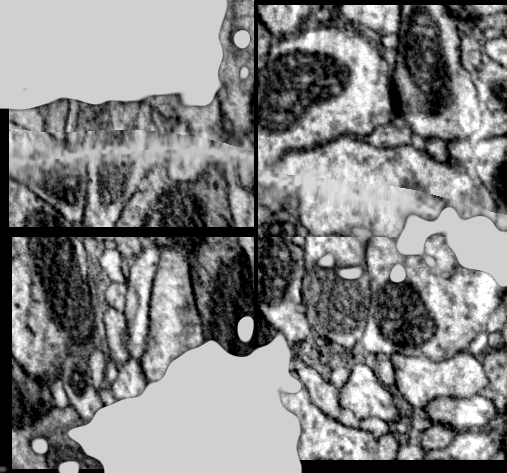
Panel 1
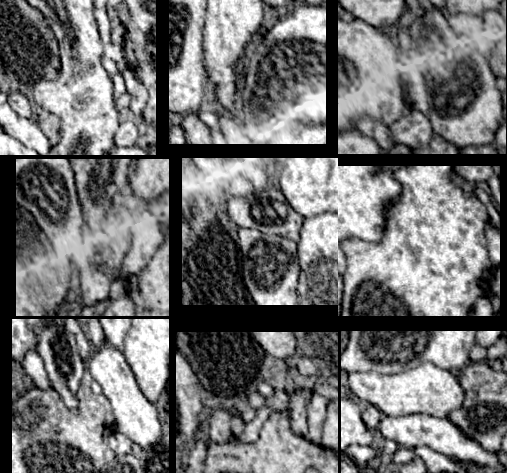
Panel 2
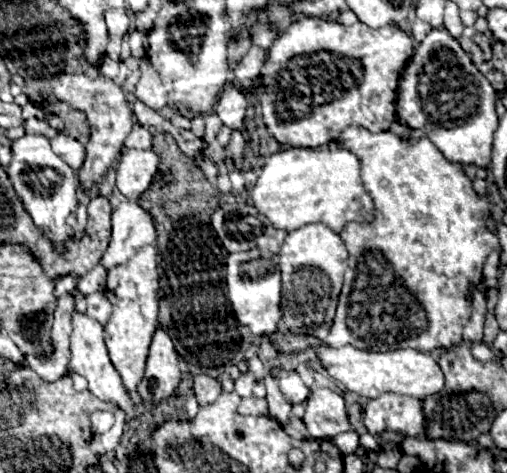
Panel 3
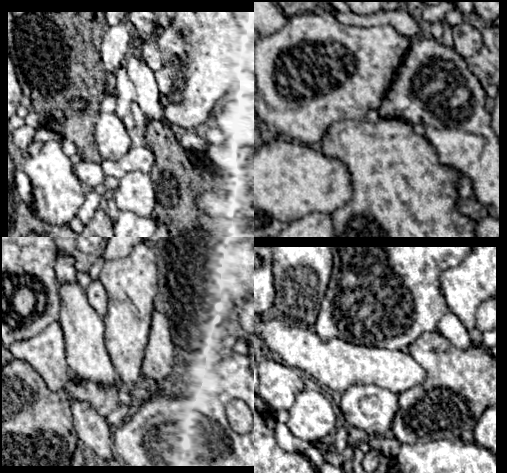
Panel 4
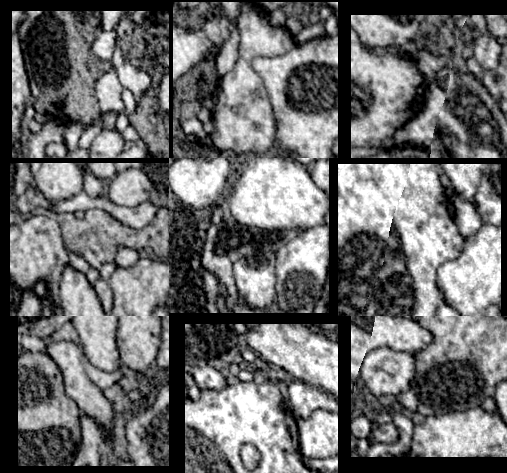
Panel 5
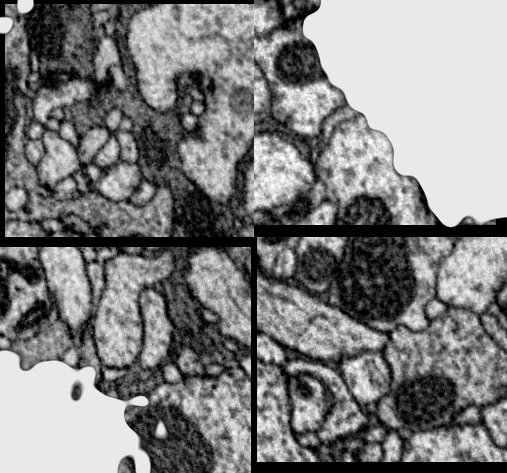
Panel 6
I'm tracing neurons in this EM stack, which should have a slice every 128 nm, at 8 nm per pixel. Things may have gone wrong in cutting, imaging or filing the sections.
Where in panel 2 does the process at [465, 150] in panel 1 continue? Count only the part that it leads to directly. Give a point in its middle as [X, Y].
[475, 170]

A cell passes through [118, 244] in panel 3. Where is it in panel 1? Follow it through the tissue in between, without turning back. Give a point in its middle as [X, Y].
[139, 282]

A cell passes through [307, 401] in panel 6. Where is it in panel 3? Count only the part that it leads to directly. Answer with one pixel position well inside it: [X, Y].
[325, 416]

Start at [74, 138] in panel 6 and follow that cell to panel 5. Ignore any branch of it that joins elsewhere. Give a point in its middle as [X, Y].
[94, 188]

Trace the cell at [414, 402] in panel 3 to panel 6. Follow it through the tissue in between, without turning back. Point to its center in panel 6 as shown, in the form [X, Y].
[368, 375]

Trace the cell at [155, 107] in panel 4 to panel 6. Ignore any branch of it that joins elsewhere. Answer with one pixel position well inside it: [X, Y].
[107, 55]

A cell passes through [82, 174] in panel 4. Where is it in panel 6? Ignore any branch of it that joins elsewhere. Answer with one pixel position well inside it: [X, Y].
[106, 159]

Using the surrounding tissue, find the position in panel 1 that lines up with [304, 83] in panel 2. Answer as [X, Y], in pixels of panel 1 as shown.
[307, 94]

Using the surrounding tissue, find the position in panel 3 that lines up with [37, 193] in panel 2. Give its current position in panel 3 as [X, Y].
[28, 189]

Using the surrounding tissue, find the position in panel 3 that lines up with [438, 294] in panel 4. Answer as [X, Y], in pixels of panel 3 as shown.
[448, 293]

